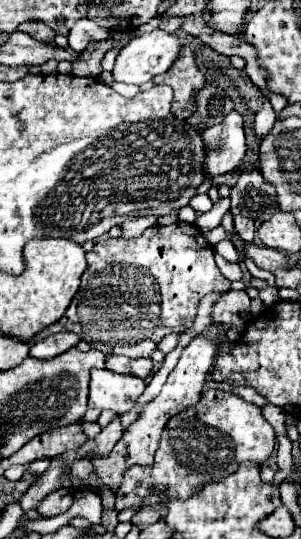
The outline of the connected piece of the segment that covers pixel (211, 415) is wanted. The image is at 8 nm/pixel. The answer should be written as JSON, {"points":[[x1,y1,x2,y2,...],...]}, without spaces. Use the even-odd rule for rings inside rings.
{"points":[[206,390,196,406,172,416,164,426,160,448,154,454,154,464,132,466,124,472,122,486,116,492,116,510,138,508,144,498,152,494,158,494,162,500,188,500,196,488,226,478,244,462,264,464,272,456,274,444,276,434,258,406,232,392],[160,486,166,486,166,490,160,490]]}

